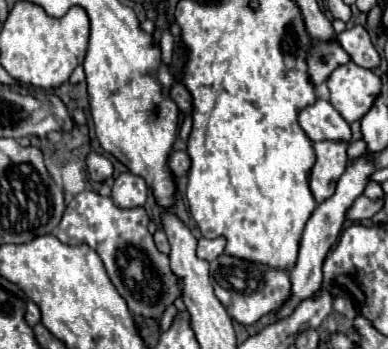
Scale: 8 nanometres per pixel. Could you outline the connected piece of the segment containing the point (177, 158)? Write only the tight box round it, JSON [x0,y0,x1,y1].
[170,152,190,178]

